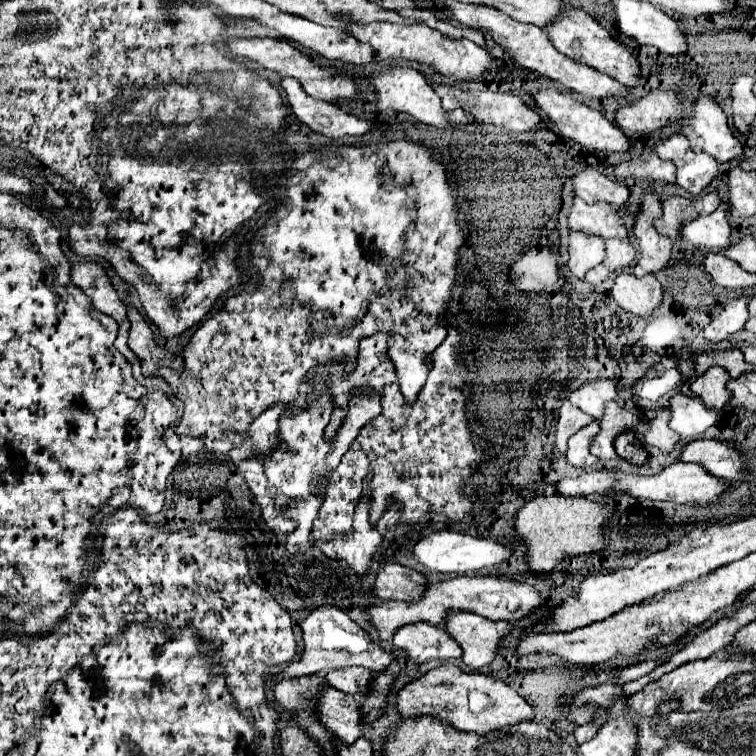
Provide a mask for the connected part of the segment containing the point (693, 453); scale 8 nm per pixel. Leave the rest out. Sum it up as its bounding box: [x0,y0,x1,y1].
[678,440,746,480]

